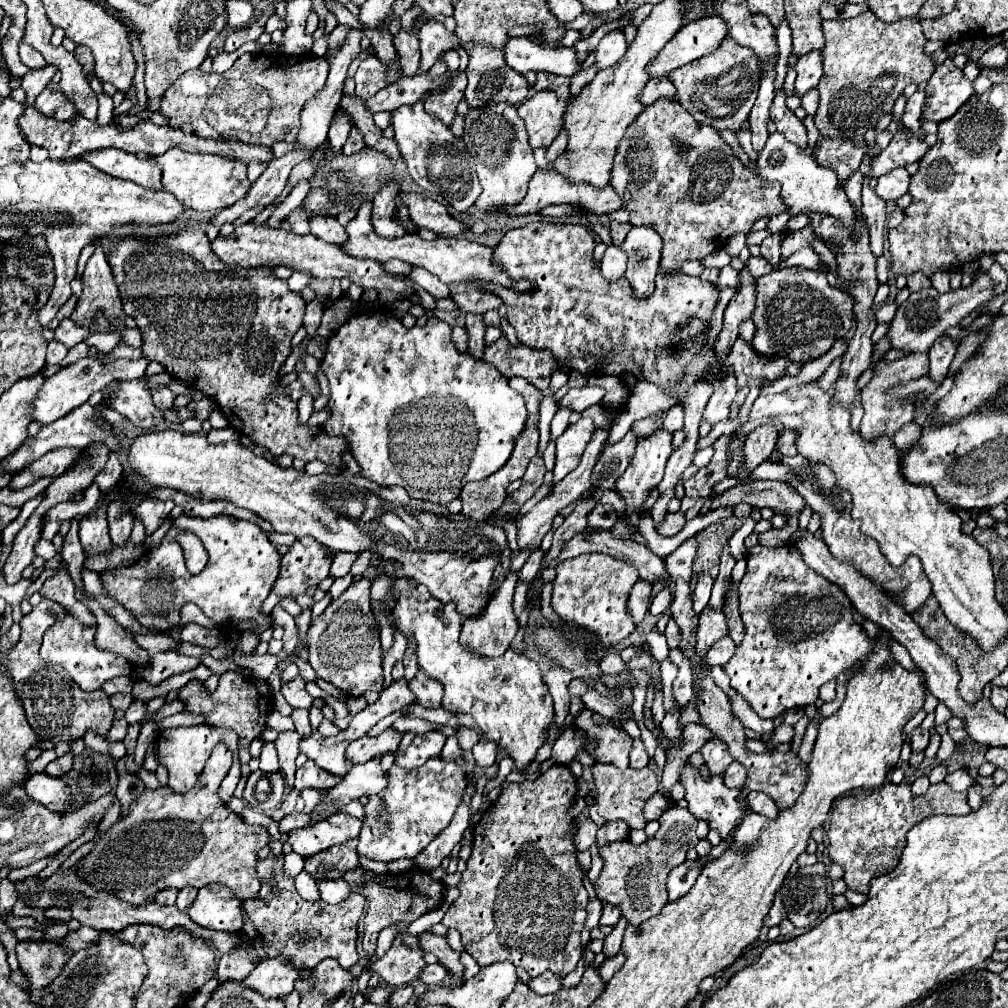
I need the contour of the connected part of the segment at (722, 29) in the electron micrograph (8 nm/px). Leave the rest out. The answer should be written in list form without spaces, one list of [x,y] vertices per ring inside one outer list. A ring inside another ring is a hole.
[[[722,16],[696,20],[680,28],[674,38],[646,66],[648,76],[668,76],[672,70],[714,52],[726,38],[728,28]]]

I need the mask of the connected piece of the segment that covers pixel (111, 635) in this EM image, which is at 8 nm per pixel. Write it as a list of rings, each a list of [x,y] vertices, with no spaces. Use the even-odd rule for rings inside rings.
[[[86,600],[84,602],[90,612],[96,616],[98,620],[98,628],[96,628],[96,644],[100,650],[108,650],[108,652],[114,652],[114,654],[120,654],[124,656],[126,660],[138,664],[138,666],[146,666],[150,656],[146,650],[142,650],[136,640],[134,640],[134,634],[120,626],[112,616],[108,616],[96,600]]]

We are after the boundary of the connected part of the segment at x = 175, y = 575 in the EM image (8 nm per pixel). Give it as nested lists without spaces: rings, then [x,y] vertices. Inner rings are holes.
[[[180,514],[174,518],[170,532],[162,538],[158,548],[144,552],[128,568],[118,566],[116,570],[102,572],[100,580],[108,596],[134,614],[134,618],[146,628],[170,632],[181,619],[180,608],[186,602],[194,602],[216,626],[236,626],[242,620],[252,620],[256,628],[254,634],[262,634],[272,626],[272,618],[262,614],[262,602],[268,598],[278,572],[280,554],[256,524],[230,516],[214,516],[204,520]],[[180,530],[194,532],[208,552],[208,564],[198,576],[188,574],[182,548],[174,540]]]

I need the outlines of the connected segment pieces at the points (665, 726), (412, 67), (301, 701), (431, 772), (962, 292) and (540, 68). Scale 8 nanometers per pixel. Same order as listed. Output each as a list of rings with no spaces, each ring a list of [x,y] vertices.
[[[674,708],[674,710],[670,710],[670,712],[666,712],[666,716],[664,716],[664,720],[662,720],[662,730],[664,730],[664,734],[668,736],[668,738],[676,738],[676,736],[680,736],[682,734],[682,724],[678,722],[680,720],[680,710],[678,708]]]
[[[400,30],[394,36],[394,48],[396,48],[396,54],[400,56],[402,74],[404,76],[416,76],[418,64],[420,64],[420,46],[418,46],[416,36]]]
[[[300,676],[296,680],[284,684],[281,688],[281,693],[292,708],[310,708],[312,702],[314,702],[314,698],[306,692],[304,680]]]
[[[440,756],[430,758],[424,766],[410,772],[390,772],[388,786],[384,788],[384,792],[368,798],[368,816],[362,824],[358,854],[380,862],[414,858],[444,828],[448,828],[458,804],[462,802],[466,786],[468,780],[464,770],[456,762],[446,762]]]
[[[980,272],[974,278],[974,284],[970,288],[960,288],[956,292],[948,292],[948,294],[938,294],[934,288],[910,294],[910,298],[900,304],[896,318],[892,320],[892,328],[888,332],[888,338],[892,340],[894,348],[898,350],[908,350],[908,352],[928,352],[930,346],[934,344],[934,340],[938,336],[942,336],[942,332],[950,326],[958,326],[958,322],[962,318],[966,318],[968,314],[972,314],[980,304],[994,300],[994,292],[992,292],[992,280],[986,272]]]
[[[510,38],[504,46],[504,60],[516,72],[550,72],[556,76],[574,76],[580,70],[574,48],[550,48],[528,38]]]

